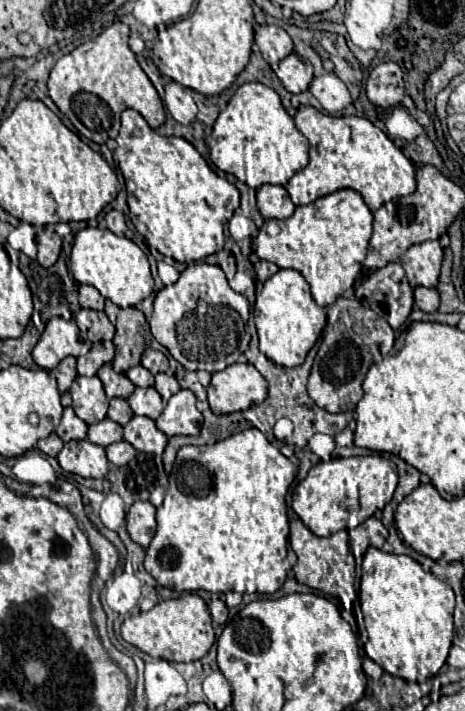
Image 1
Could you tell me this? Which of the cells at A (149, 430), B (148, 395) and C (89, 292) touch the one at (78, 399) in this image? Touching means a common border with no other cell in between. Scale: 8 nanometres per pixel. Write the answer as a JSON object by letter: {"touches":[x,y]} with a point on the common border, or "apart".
{"A":"apart","B":"apart","C":"apart"}

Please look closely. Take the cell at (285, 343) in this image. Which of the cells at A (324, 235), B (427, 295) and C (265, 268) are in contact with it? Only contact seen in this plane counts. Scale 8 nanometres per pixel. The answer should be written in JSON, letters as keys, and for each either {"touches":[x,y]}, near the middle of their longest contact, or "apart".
{"A":{"touches":[307,283]},"B":"apart","C":{"touches":[272,275]}}

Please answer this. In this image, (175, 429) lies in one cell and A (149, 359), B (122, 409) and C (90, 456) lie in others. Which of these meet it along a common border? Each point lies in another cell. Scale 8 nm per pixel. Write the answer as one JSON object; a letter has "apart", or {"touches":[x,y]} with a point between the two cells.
{"A":"apart","B":"apart","C":"apart"}

